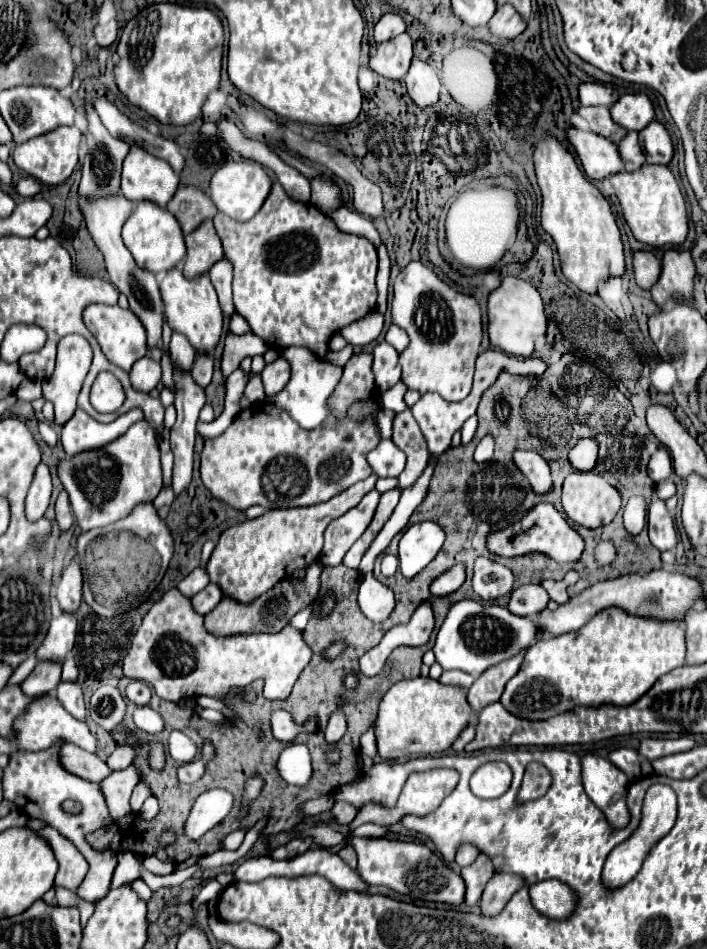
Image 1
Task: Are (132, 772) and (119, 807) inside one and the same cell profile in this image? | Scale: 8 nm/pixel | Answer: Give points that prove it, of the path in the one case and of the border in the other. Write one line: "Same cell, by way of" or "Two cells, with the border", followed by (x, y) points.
Same cell, by way of (125, 790)

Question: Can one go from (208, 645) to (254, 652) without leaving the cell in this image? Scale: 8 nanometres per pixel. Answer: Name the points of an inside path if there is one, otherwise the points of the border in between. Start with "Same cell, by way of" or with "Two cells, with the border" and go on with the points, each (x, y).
Same cell, by way of (245, 655)

